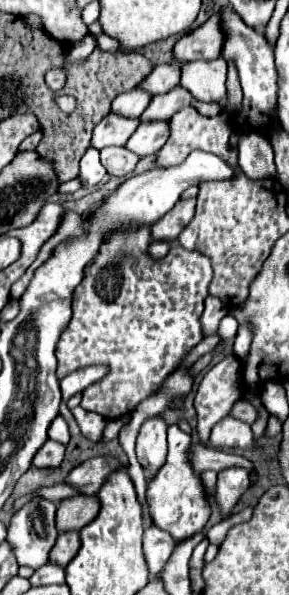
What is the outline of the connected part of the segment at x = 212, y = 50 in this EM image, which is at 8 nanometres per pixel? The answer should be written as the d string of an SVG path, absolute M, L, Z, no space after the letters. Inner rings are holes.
M212 16L190 34L184 34L174 44L172 56L180 62L214 60L220 56L220 42L224 42L224 36L220 34L220 16Z

